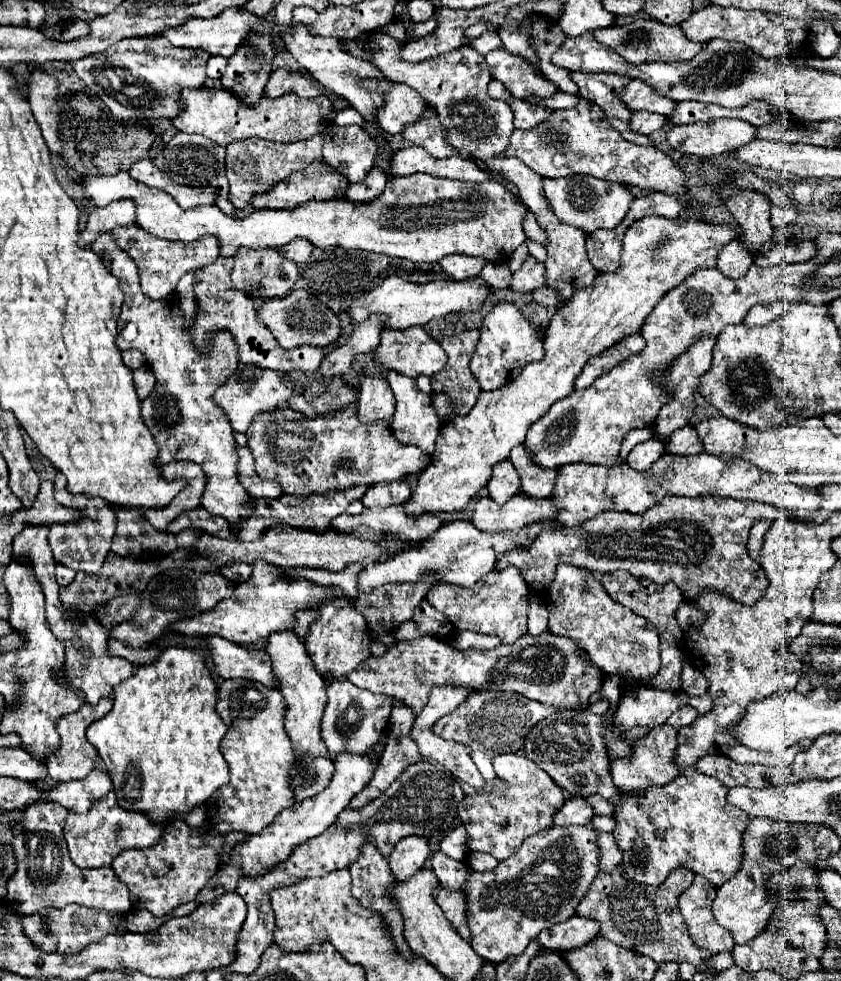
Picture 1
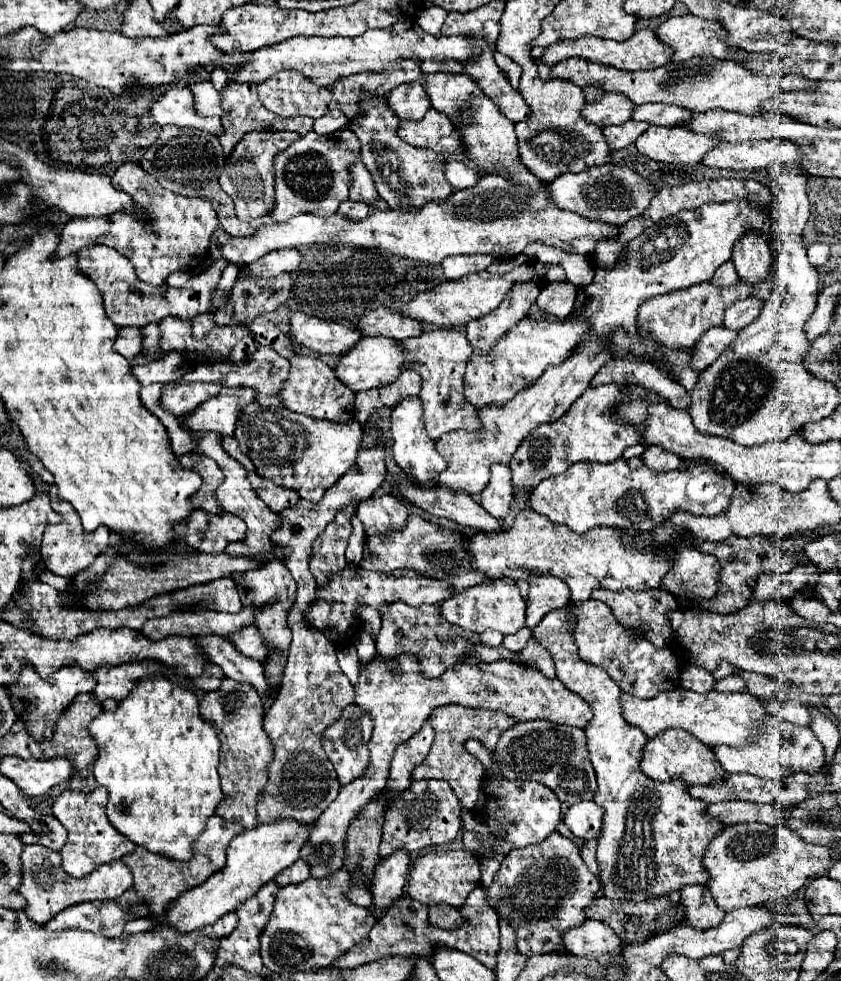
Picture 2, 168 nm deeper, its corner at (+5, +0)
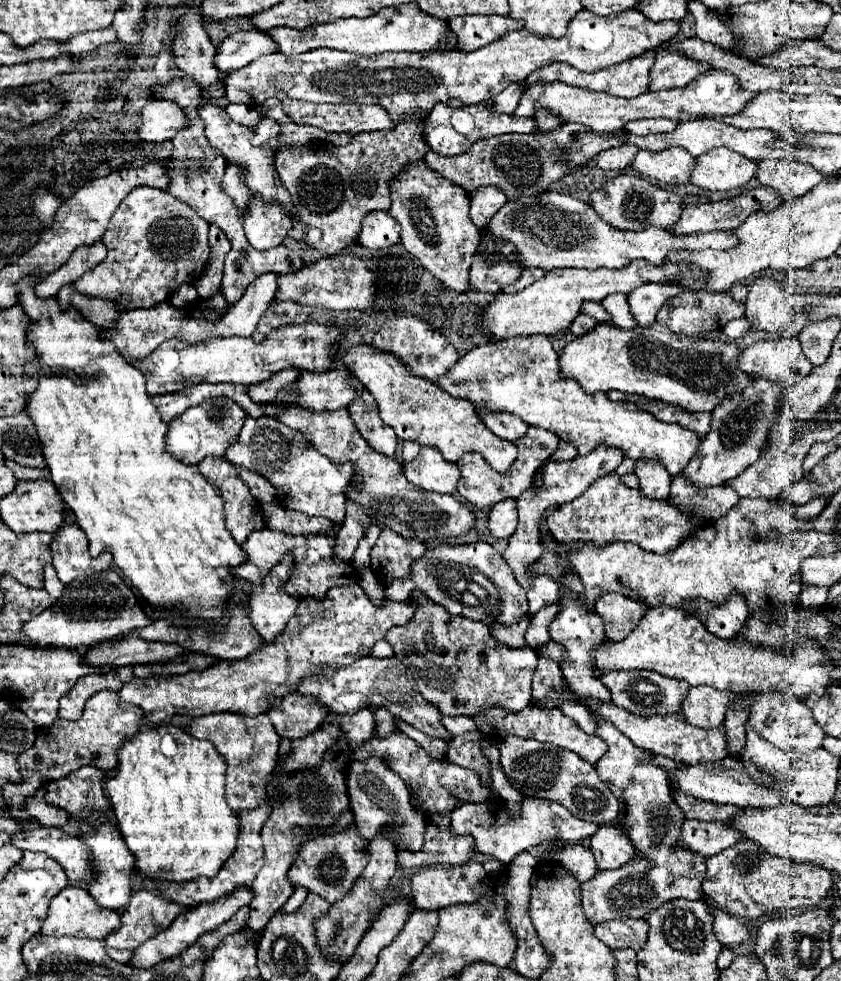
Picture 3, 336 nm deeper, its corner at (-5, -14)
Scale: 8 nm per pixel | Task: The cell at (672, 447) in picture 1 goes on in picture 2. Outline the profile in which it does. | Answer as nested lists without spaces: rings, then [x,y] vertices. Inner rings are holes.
[[[648,446],[642,454],[644,458],[644,464],[650,466],[652,470],[658,470],[658,472],[666,472],[666,470],[676,470],[682,466],[682,458],[678,454],[672,454],[660,446]]]

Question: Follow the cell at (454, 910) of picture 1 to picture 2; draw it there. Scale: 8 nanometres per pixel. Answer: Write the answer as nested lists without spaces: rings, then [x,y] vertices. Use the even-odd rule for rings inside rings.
[[[450,850],[450,852],[430,852],[420,856],[410,872],[408,894],[420,904],[448,904],[460,908],[468,894],[480,884],[480,866],[478,856],[468,850]]]

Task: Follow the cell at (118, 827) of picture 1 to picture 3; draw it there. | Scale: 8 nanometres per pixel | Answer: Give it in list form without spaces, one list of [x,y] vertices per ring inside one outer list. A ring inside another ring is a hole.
[[[80,822],[80,840],[84,840],[84,844],[88,844],[88,848],[92,848],[92,854],[96,856],[96,884],[88,884],[88,892],[90,896],[96,900],[96,904],[102,910],[120,910],[126,908],[130,902],[130,876],[134,872],[132,868],[132,854],[128,854],[128,848],[122,840],[122,836],[118,834],[116,826],[112,822],[102,824],[100,828],[94,828],[88,822]]]

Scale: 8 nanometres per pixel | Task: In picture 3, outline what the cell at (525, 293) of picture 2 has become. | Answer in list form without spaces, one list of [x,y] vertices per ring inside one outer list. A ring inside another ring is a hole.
[[[542,334],[478,346],[462,356],[442,378],[434,380],[434,384],[454,398],[468,400],[478,416],[486,412],[510,412],[530,426],[556,432],[556,436],[568,436],[580,456],[604,444],[618,448],[630,460],[656,456],[672,476],[678,476],[700,444],[694,432],[676,424],[664,424],[632,402],[612,402],[602,392],[586,394],[574,378],[562,376],[558,354],[550,338]]]

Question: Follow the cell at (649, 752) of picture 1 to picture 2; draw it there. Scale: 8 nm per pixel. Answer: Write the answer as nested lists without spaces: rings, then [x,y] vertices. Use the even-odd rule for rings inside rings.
[[[678,728],[662,730],[658,736],[648,738],[648,742],[644,746],[644,756],[642,756],[640,768],[652,780],[668,782],[668,780],[674,780],[680,776],[690,786],[706,784],[706,782],[712,782],[712,780],[718,780],[724,776],[724,770],[722,770],[722,766],[718,766],[714,752],[708,746],[702,746],[702,742],[694,740],[692,734],[688,734],[686,730],[678,730]]]

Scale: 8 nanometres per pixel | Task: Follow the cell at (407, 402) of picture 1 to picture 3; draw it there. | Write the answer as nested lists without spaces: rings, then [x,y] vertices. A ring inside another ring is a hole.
[[[420,448],[416,460],[404,464],[404,476],[422,490],[452,494],[456,490],[460,470],[456,464],[446,462],[434,448]]]

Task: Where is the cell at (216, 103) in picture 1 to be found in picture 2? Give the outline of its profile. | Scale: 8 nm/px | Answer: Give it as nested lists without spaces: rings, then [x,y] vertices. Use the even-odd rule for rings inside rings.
[[[188,86],[168,90],[160,100],[152,104],[150,112],[160,126],[166,126],[166,124],[174,124],[180,128],[188,126],[188,128],[198,128],[216,136],[224,132],[224,126],[218,116],[200,116],[196,112],[194,94],[192,90],[188,90]]]

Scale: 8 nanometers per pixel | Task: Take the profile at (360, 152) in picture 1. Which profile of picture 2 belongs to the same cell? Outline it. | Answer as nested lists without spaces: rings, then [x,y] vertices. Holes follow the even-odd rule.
[[[358,156],[352,164],[350,164],[350,176],[352,176],[352,186],[350,186],[350,200],[364,200],[364,202],[374,202],[374,198],[378,196],[372,176],[366,170],[366,166],[362,164],[362,158]]]

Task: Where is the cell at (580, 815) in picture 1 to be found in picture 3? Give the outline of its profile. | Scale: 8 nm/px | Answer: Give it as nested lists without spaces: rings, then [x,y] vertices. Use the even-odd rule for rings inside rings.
[[[612,824],[600,826],[600,832],[590,840],[590,850],[600,870],[622,868],[638,856],[634,844],[622,832],[616,832]]]

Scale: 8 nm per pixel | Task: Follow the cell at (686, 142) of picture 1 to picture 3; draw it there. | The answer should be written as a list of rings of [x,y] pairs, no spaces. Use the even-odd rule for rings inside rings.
[[[668,148],[664,152],[640,150],[630,166],[636,172],[654,178],[658,182],[686,184],[692,164],[694,164],[694,156],[690,156],[690,152],[684,152],[680,148]]]

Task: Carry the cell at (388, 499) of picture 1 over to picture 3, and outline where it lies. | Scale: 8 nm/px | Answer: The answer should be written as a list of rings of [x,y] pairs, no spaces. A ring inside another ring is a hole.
[[[382,528],[374,548],[370,550],[370,568],[380,578],[384,586],[392,584],[396,578],[412,576],[412,562],[422,558],[426,544],[418,540],[400,540],[394,532]]]

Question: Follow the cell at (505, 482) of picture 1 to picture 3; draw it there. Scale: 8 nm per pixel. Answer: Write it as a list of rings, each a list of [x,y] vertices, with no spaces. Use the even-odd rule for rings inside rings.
[[[502,500],[500,504],[494,504],[490,516],[488,516],[488,528],[494,538],[510,538],[518,524],[518,512],[516,512],[516,500]]]

